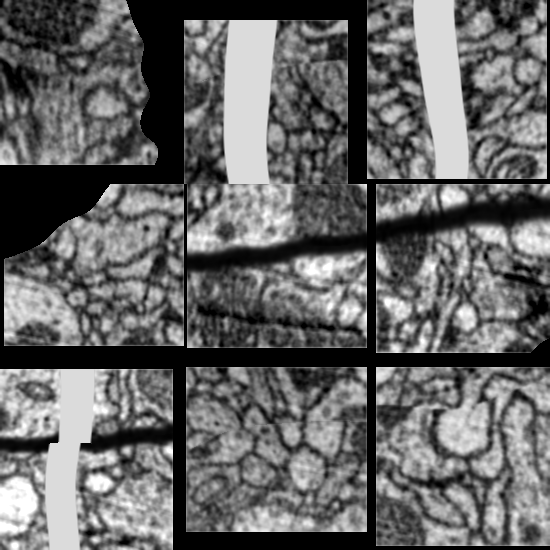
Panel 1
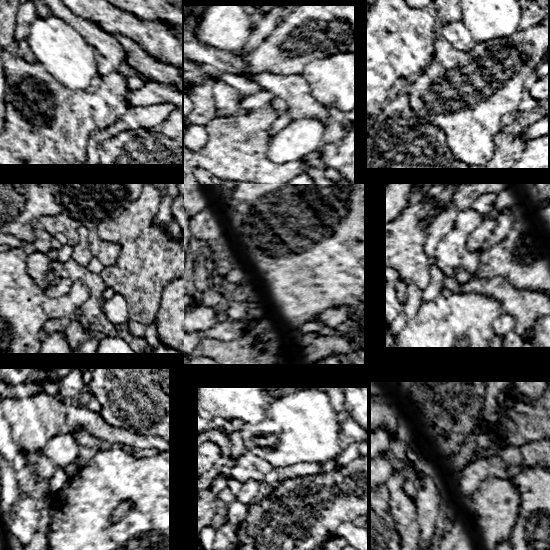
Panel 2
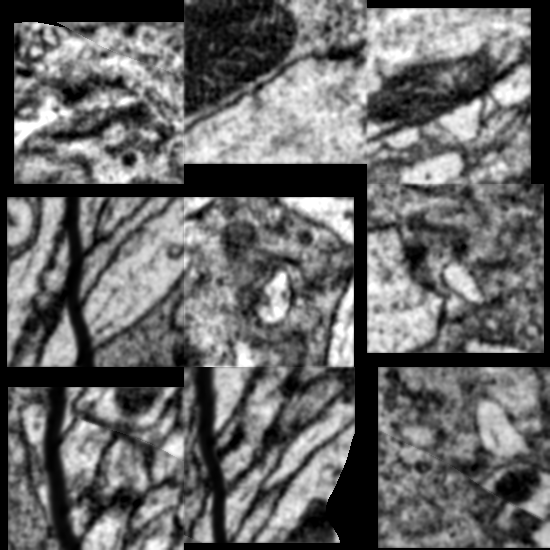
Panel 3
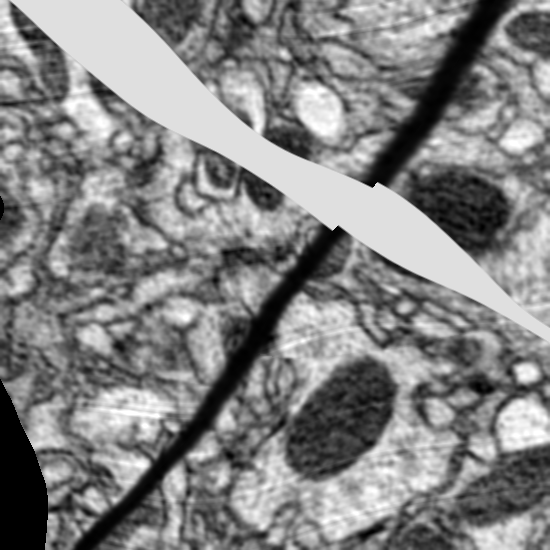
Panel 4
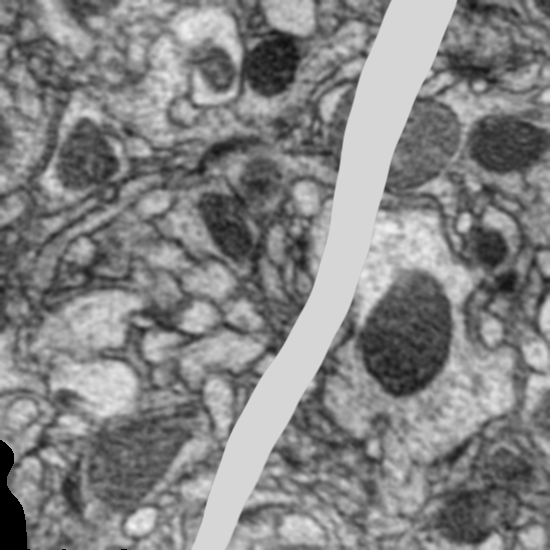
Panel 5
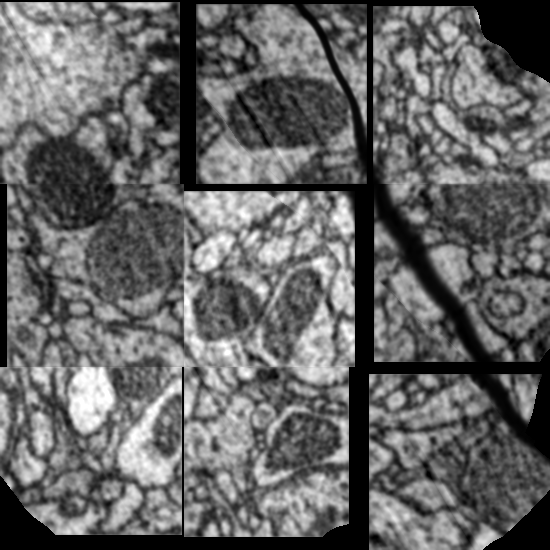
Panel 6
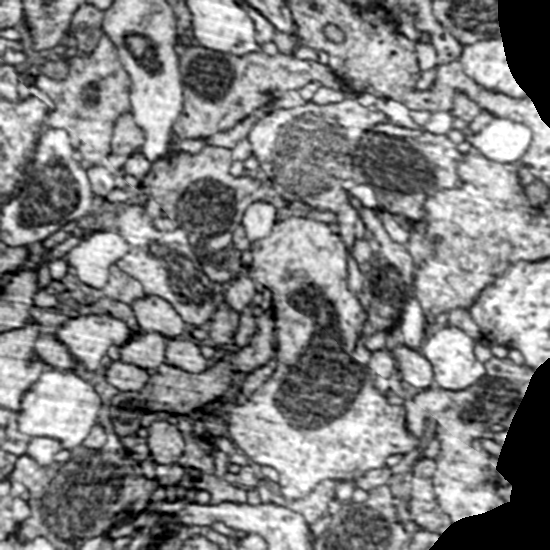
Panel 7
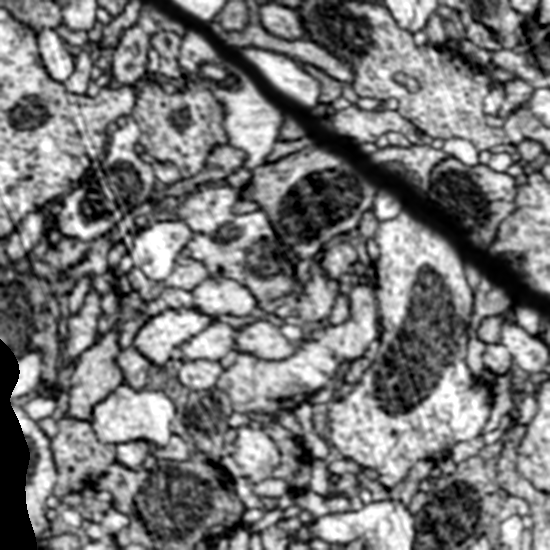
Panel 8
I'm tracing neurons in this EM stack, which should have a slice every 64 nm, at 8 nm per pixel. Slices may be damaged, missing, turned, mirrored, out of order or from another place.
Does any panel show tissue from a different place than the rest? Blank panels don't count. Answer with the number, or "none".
3

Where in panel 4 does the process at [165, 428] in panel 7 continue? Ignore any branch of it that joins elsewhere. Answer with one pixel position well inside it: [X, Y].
[174, 485]

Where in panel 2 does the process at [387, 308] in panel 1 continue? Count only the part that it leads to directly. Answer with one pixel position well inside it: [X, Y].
[165, 216]

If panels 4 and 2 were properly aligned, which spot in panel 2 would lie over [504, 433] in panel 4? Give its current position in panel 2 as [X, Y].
[471, 17]

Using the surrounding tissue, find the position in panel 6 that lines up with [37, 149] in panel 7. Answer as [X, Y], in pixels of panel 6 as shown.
[280, 479]

